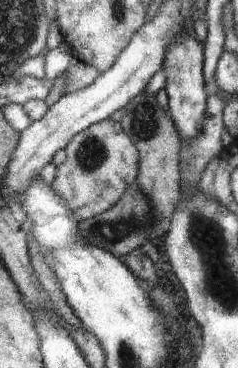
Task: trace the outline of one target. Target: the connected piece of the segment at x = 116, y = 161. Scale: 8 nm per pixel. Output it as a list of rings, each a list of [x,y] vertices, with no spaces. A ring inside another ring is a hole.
[[[102,120],[77,133],[65,147],[66,161],[57,168],[51,188],[66,202],[77,222],[81,222],[108,211],[122,194],[137,181],[139,151],[134,142],[124,133],[121,122]]]

